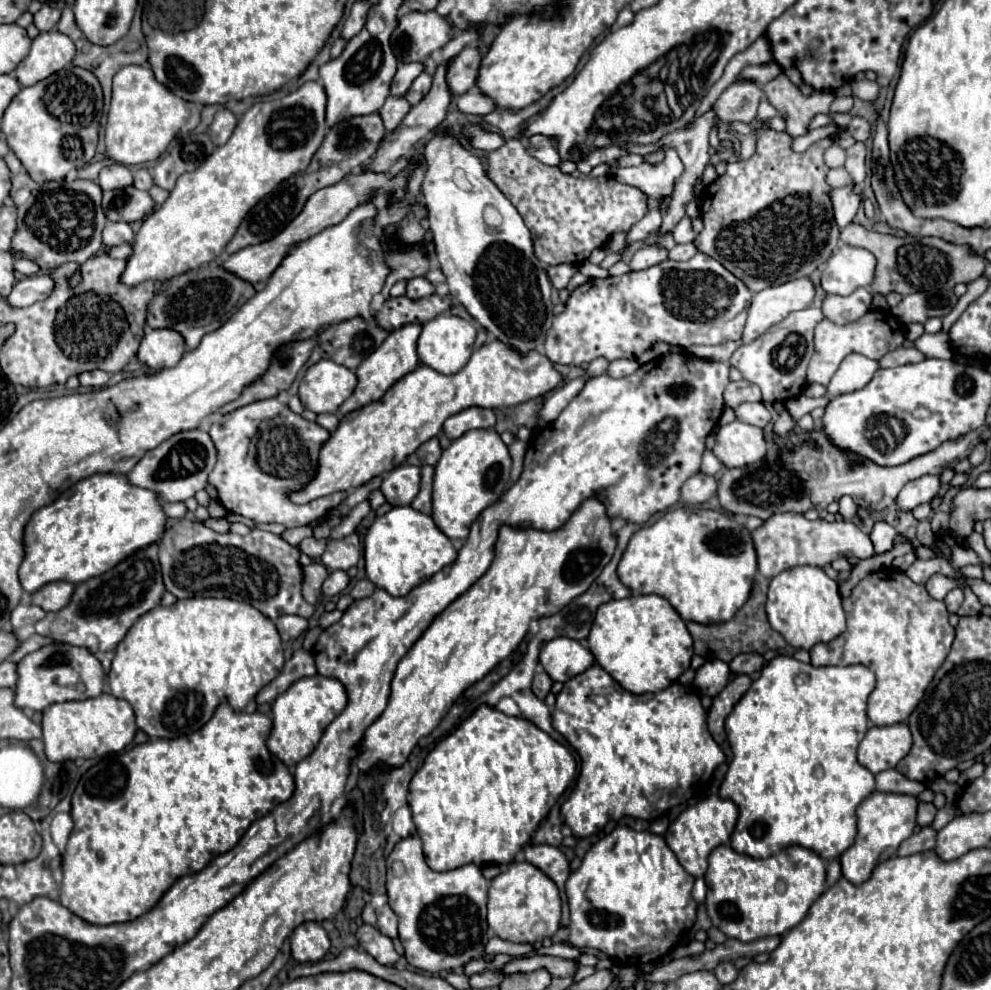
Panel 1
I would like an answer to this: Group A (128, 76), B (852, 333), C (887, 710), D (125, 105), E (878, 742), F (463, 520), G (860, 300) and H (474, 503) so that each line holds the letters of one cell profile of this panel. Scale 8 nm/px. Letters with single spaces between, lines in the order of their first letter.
A D
B
C
E
F H
G

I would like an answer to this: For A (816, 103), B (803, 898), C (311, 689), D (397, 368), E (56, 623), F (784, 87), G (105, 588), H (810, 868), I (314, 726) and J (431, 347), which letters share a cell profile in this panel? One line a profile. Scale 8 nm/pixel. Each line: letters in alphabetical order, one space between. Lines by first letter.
A F
B H
C I
D
E G
J

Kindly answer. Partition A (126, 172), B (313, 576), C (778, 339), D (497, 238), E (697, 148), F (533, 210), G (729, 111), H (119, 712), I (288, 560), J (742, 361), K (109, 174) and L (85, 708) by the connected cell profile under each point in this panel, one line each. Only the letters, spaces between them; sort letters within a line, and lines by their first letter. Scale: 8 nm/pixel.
A K
B
C J
D
E
F
G
H L
I

